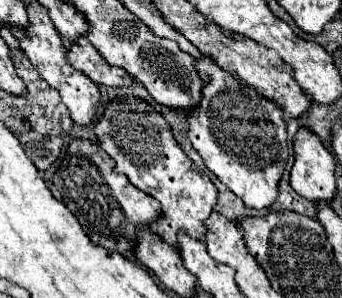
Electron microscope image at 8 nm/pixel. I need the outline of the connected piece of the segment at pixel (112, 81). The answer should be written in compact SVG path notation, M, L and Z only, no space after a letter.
M82 39L82 47L68 47L68 61L98 87L130 87L134 83L126 71L108 65L88 39Z

